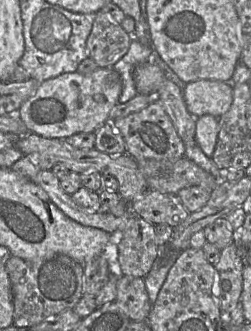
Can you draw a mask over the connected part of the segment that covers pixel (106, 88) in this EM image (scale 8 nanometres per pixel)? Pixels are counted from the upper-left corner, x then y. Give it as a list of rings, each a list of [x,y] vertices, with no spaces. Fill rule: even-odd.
[[[98,67],[91,73],[69,72],[42,81],[34,94],[18,110],[21,121],[31,133],[65,139],[81,132],[95,132],[119,103],[122,92],[120,74],[113,67]]]

